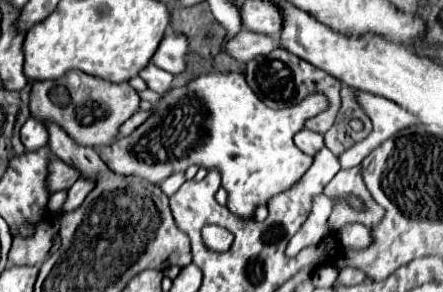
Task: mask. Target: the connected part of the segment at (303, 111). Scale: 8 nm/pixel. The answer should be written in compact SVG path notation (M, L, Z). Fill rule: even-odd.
M208 72L192 78L184 86L172 86L162 98L160 106L152 110L148 120L138 126L130 136L118 138L110 146L100 150L100 158L120 174L132 174L144 178L152 184L166 180L176 172L184 172L192 164L216 168L221 175L221 187L226 188L228 199L226 206L236 212L236 216L252 218L252 212L258 204L266 204L268 198L292 188L308 172L314 158L300 152L292 136L304 128L304 122L328 108L328 98L324 92L310 92L300 104L288 106L282 110L268 108L256 94L248 88L240 72Z

